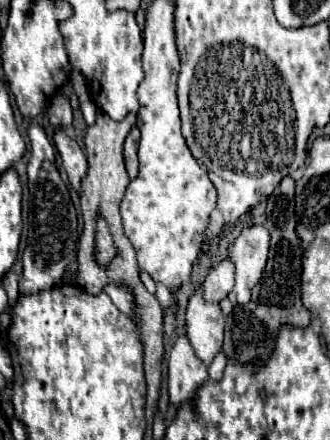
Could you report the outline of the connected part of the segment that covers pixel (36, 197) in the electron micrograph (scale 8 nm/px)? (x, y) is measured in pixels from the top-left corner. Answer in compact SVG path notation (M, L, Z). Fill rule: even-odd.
M39 124L29 126L31 140L31 160L27 164L29 172L29 238L23 252L23 284L19 280L19 290L37 292L45 288L55 288L61 284L65 268L77 262L77 212L65 182L55 168L55 148L45 136Z

